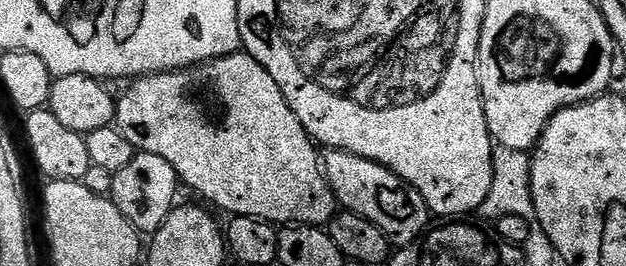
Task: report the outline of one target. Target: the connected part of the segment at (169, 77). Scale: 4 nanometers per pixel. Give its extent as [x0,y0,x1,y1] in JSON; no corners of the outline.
[116,50,336,226]

